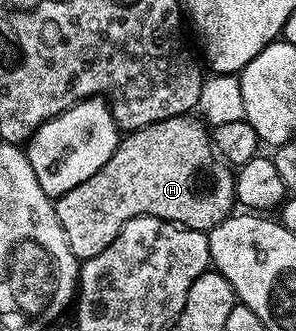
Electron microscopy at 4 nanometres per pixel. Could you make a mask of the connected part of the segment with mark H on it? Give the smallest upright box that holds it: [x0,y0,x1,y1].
[56,115,237,261]

